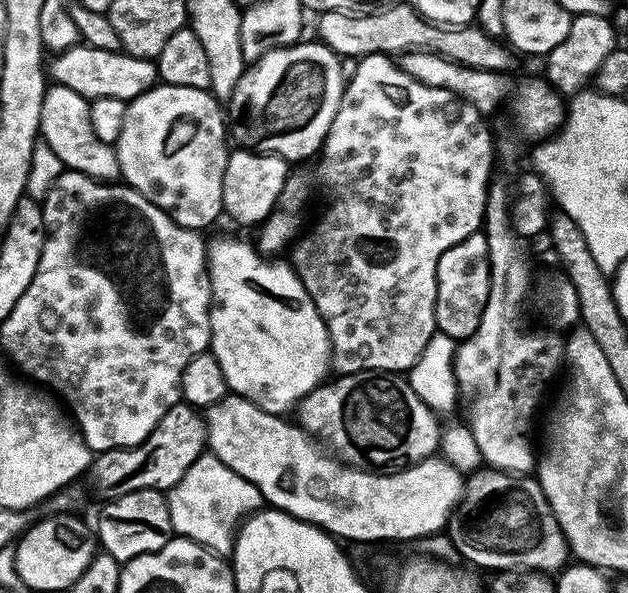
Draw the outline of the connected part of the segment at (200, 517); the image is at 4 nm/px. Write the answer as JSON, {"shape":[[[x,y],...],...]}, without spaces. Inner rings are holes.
{"shape":[[[209,451],[201,453],[196,463],[184,471],[174,488],[169,490],[166,503],[171,513],[171,527],[177,536],[195,541],[219,555],[233,550],[240,522],[259,512],[264,505],[262,492],[251,481],[236,475],[236,471],[229,469]]]}

